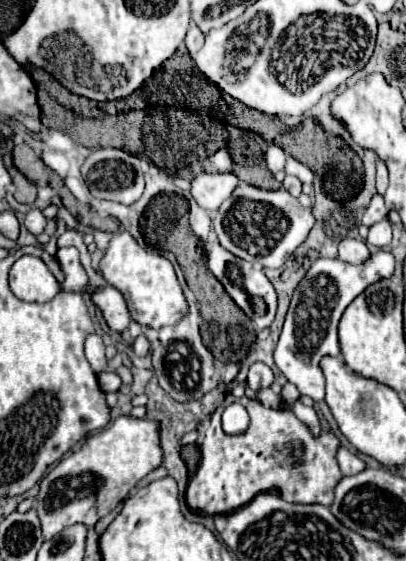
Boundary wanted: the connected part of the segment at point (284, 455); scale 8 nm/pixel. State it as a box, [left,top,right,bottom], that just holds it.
[186,395,342,515]

